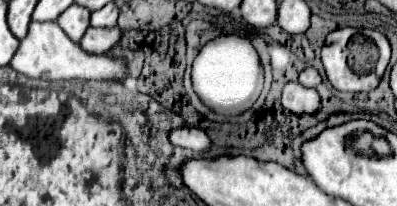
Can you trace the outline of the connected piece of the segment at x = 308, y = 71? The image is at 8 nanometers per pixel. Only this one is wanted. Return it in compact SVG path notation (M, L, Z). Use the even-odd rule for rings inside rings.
M307 66L301 74L299 74L299 82L307 88L315 88L317 84L321 84L321 76L313 66Z

